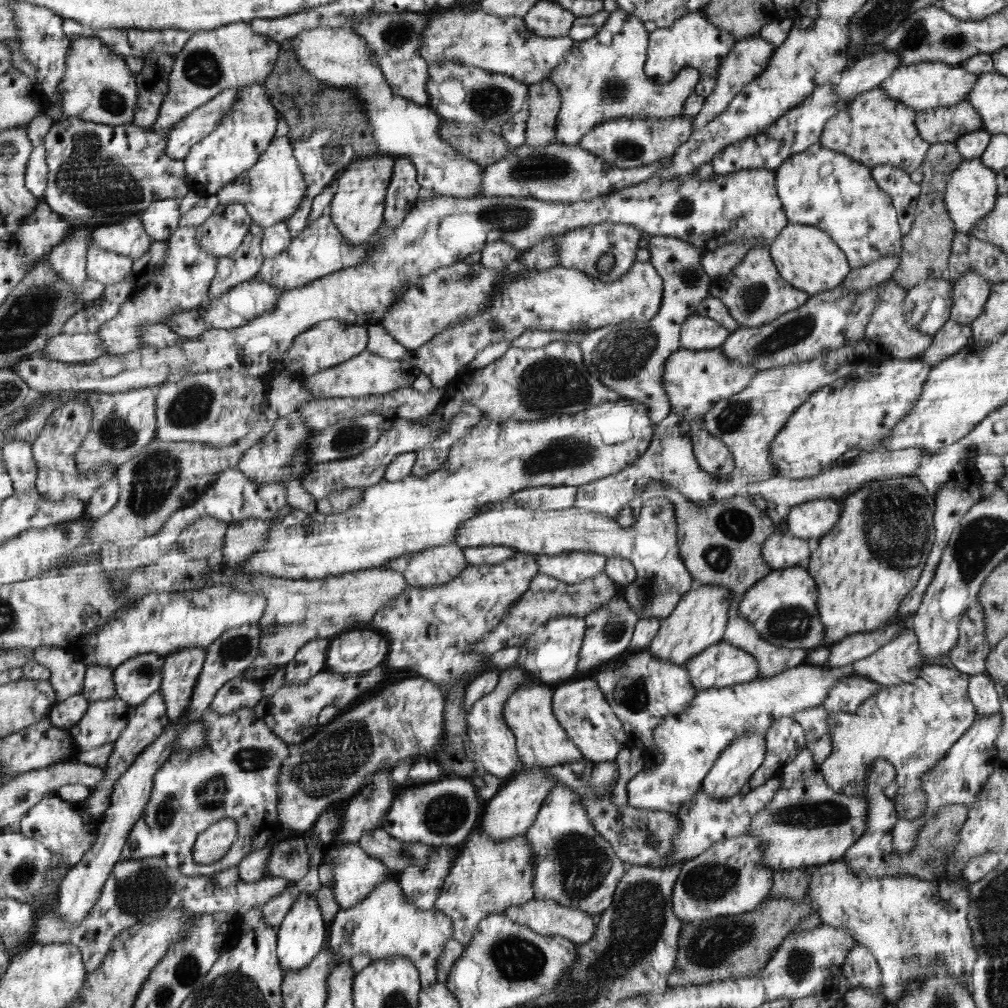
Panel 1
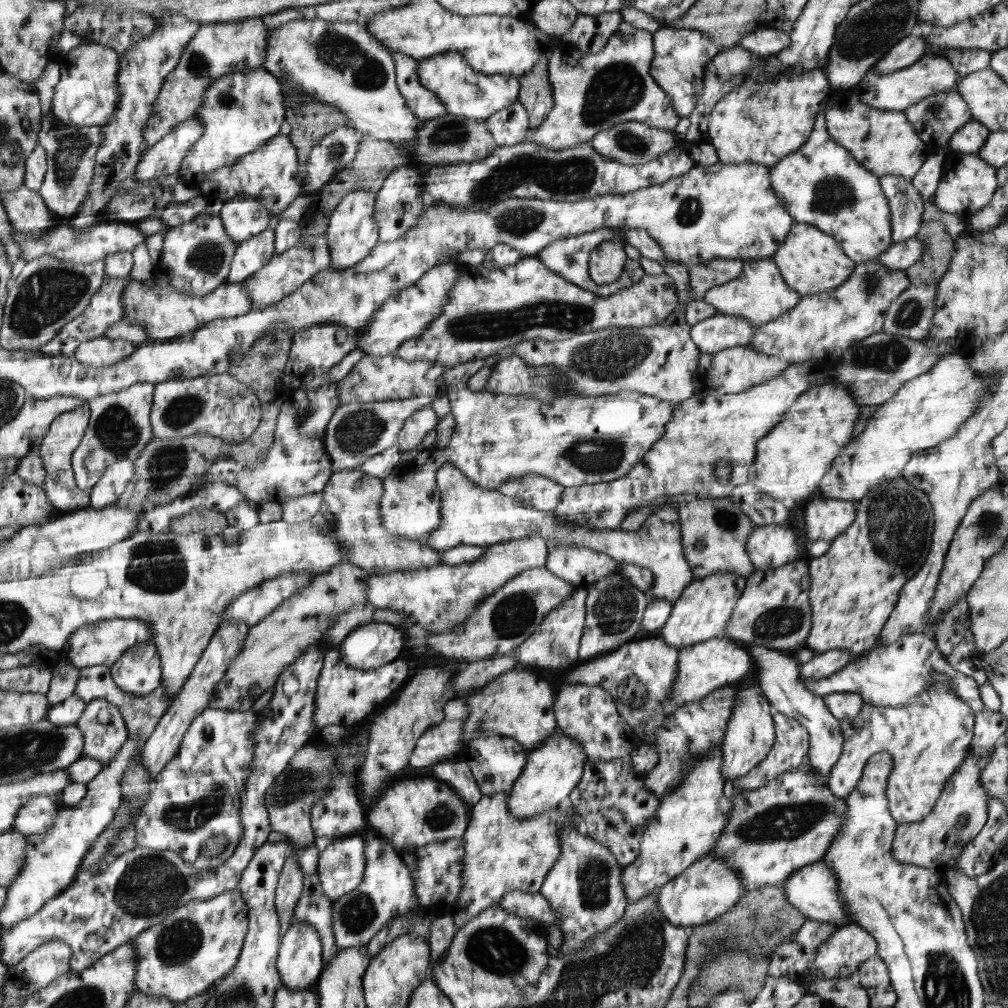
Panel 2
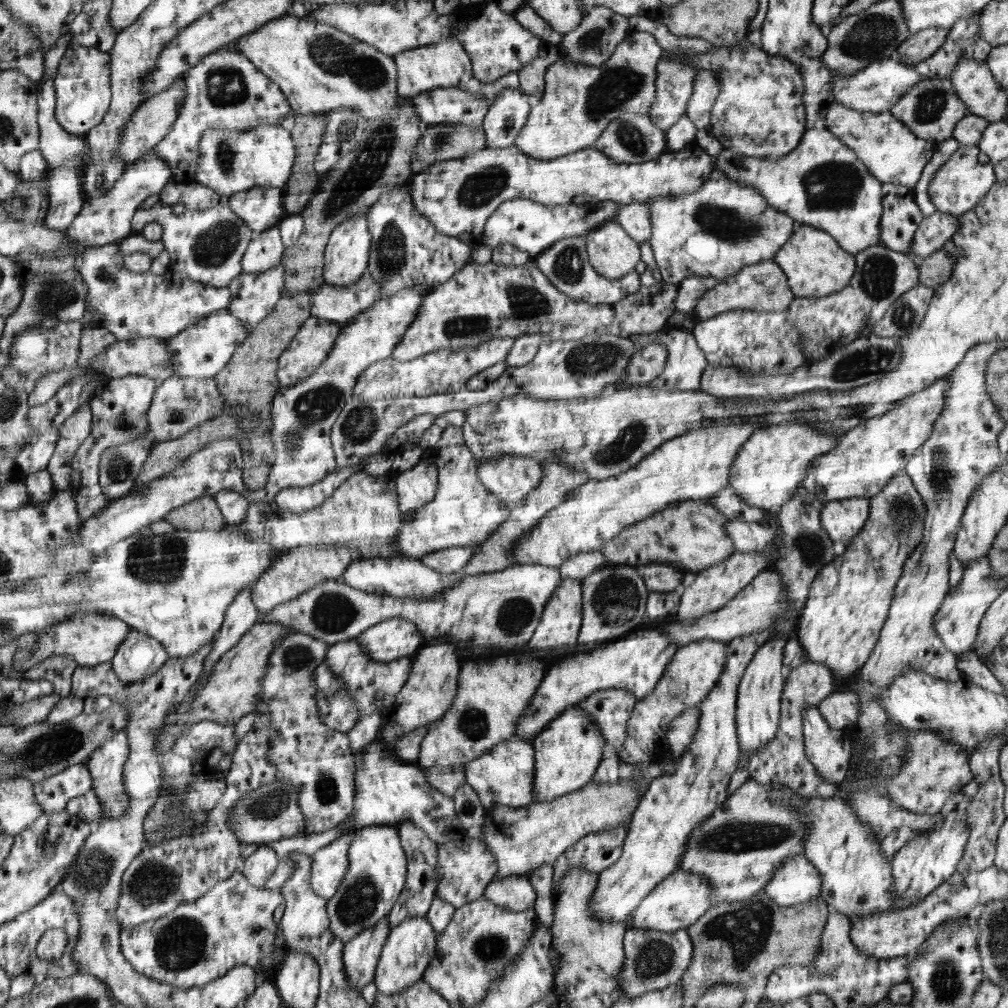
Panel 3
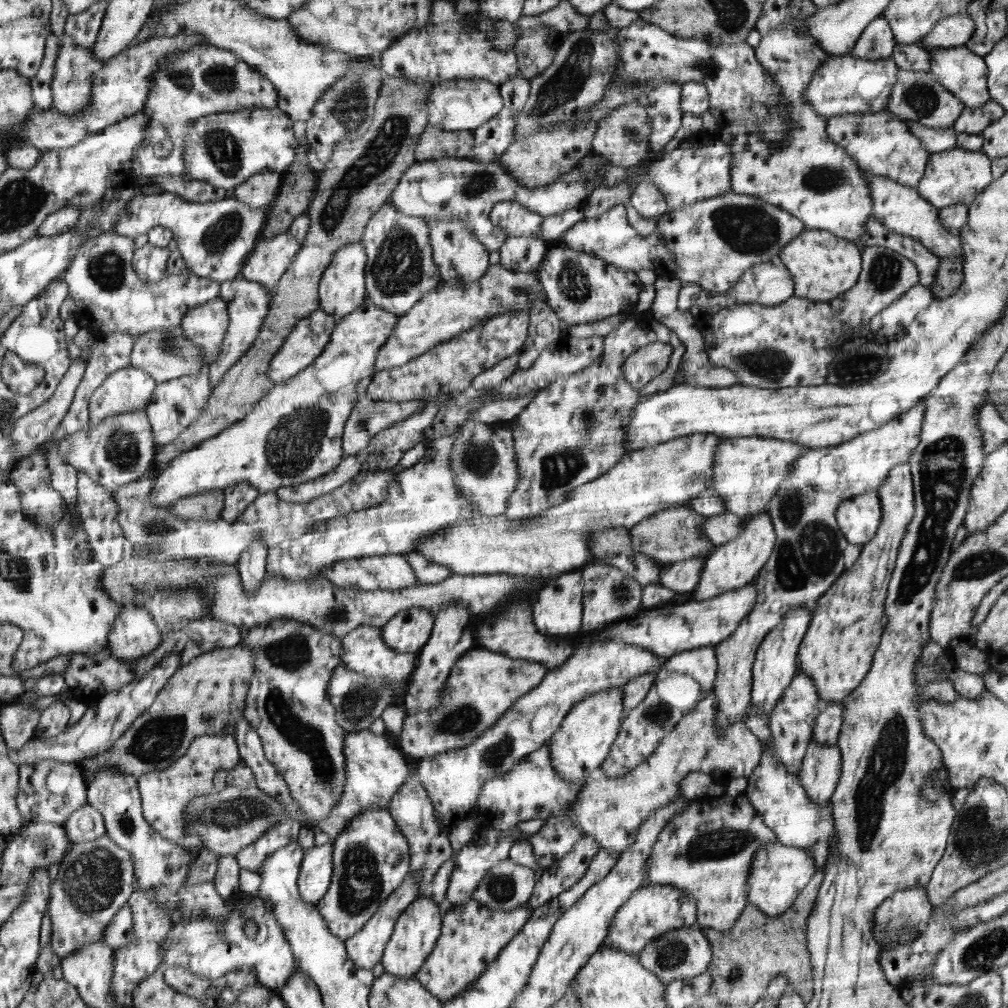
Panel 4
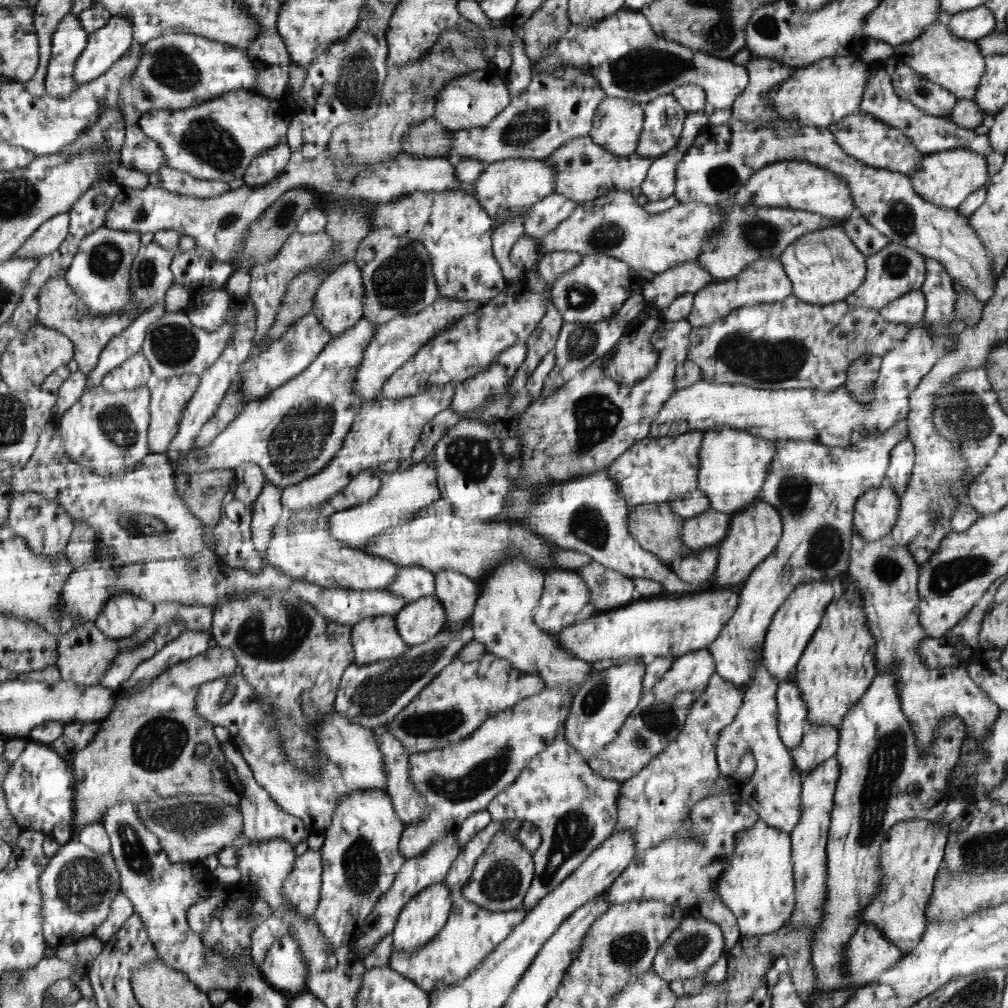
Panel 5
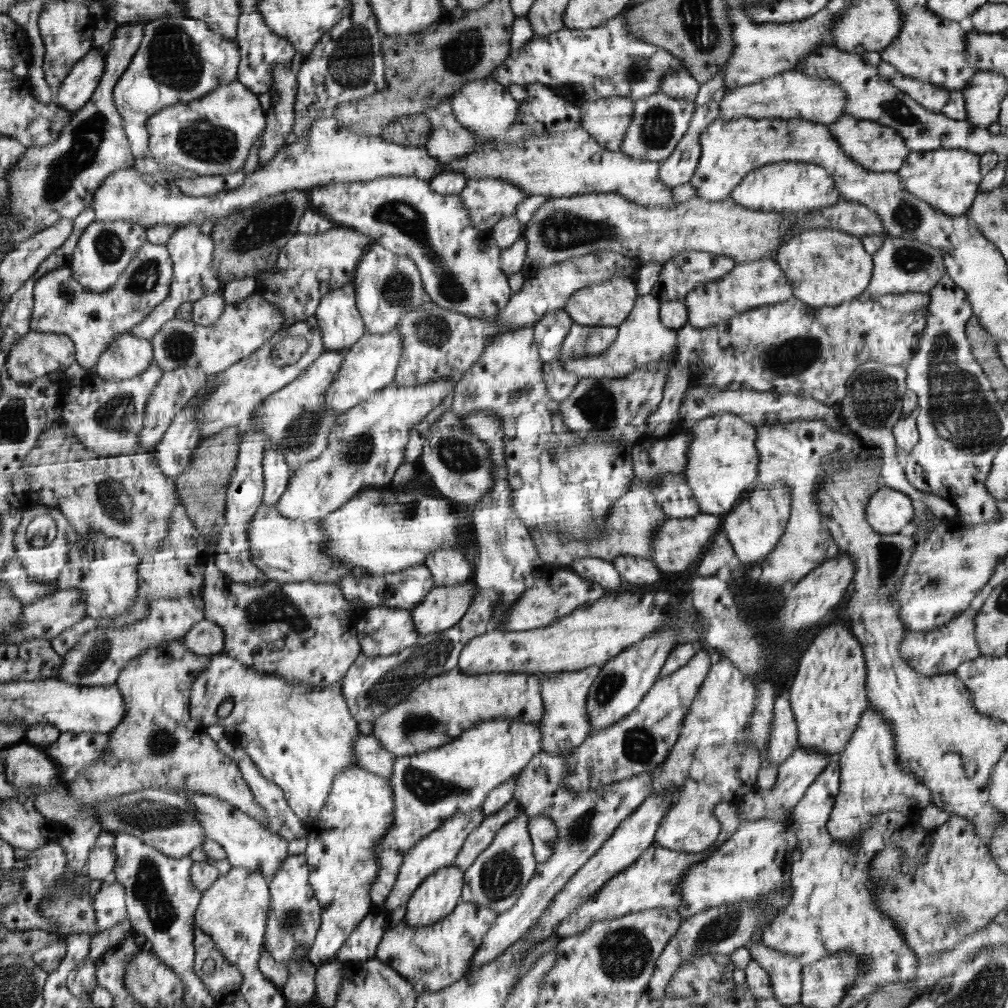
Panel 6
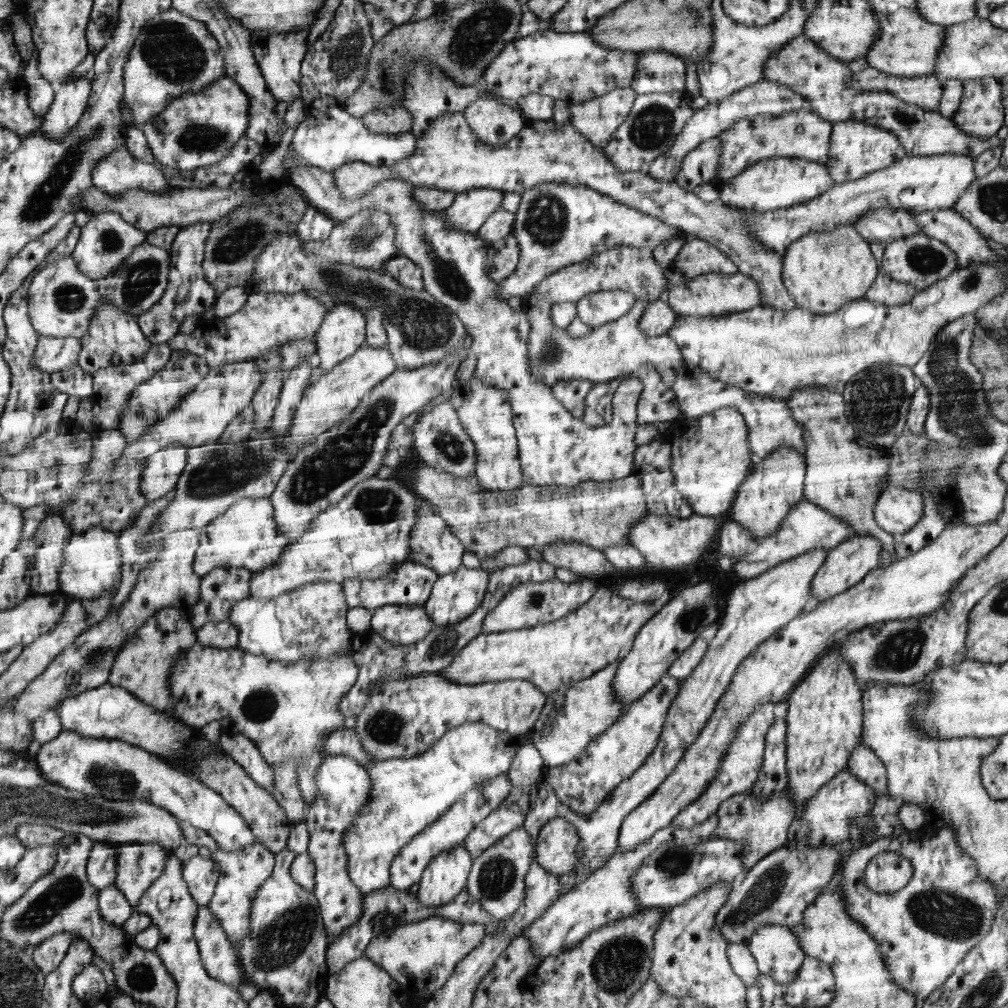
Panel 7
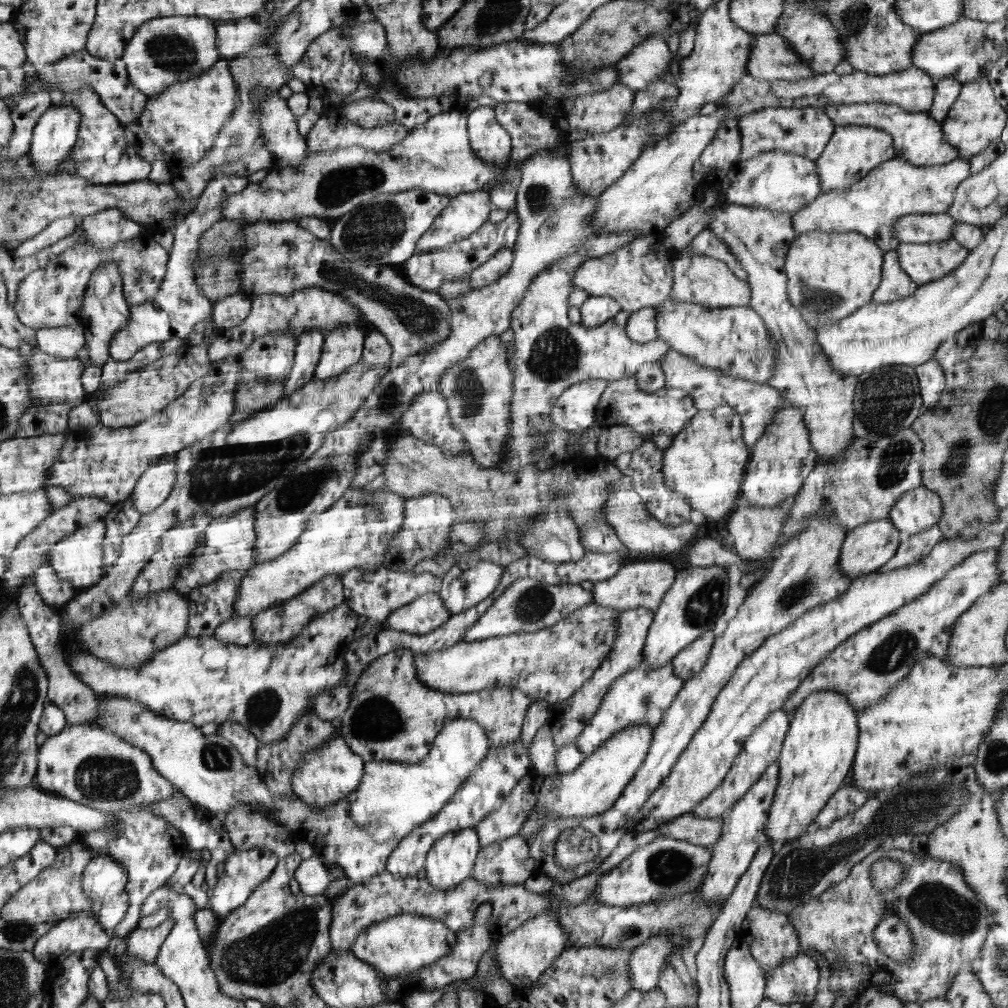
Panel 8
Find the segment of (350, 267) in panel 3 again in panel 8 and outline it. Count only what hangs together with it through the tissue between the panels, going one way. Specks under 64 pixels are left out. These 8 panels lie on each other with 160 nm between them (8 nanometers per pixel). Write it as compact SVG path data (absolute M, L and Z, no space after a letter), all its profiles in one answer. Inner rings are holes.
M340 325L324 334L314 379L337 377L364 356L364 332L358 325Z

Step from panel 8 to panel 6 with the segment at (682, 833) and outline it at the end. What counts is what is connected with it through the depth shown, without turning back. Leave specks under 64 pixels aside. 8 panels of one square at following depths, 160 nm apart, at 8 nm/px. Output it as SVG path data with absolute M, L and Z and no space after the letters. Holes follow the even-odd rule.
M798 746L794 752L779 764L779 773L776 785L770 790L755 788L752 792L746 794L746 803L737 803L736 806L741 818L741 824L744 821L753 821L761 818L774 819L776 821L784 821L790 816L793 808L798 801L806 794L806 790L816 780L816 777L827 767L827 764L833 760L830 755L821 753L820 751L811 751Z

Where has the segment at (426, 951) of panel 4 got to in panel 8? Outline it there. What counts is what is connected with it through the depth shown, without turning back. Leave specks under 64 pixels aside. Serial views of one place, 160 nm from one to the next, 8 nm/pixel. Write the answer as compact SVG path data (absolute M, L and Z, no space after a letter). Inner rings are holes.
M476 827L445 834L429 850L425 879L438 890L453 889L472 876L480 850Z

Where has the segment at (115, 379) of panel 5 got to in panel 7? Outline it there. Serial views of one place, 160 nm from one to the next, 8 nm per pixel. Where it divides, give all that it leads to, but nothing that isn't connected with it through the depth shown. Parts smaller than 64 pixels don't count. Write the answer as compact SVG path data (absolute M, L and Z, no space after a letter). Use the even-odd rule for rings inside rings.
M101 302L88 325L88 332L81 339L81 354L77 364L82 370L95 373L98 369L120 364L132 364L142 360L151 349L152 343L146 338L134 316L114 307L111 302ZM119 354L119 364L114 364L114 356Z

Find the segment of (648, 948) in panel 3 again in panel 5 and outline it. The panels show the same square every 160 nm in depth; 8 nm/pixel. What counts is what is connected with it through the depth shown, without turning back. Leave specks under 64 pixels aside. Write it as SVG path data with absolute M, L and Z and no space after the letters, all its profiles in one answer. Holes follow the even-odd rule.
M689 917L670 933L668 940L657 950L653 969L666 979L666 982L672 984L673 980L686 980L700 973L706 973L718 959L724 956L726 950L721 926L711 920Z

